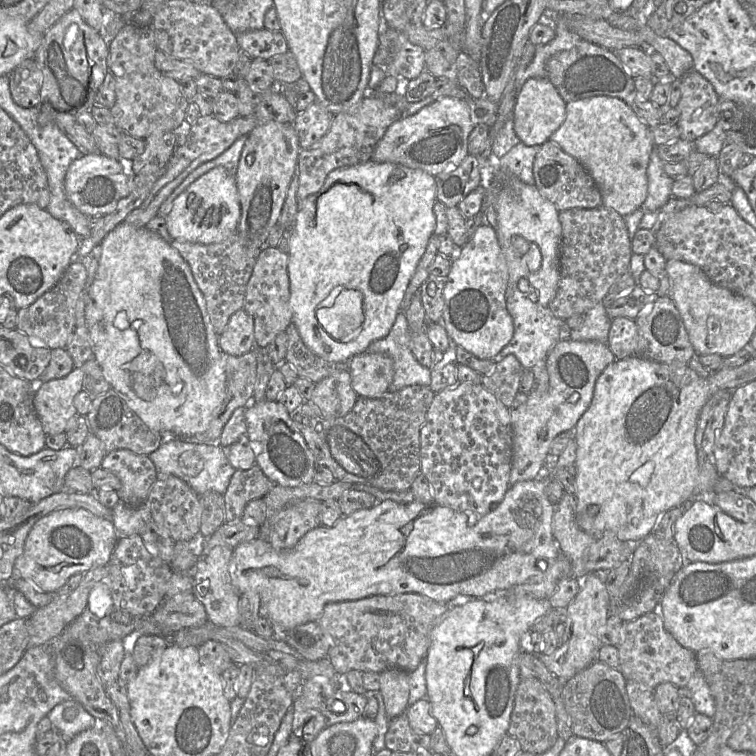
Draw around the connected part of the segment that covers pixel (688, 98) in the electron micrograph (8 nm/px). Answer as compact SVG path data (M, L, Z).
M694 69L685 73L681 80L681 96L675 107L680 111L680 118L676 125L680 132L680 139L695 141L716 126L719 96L712 84Z

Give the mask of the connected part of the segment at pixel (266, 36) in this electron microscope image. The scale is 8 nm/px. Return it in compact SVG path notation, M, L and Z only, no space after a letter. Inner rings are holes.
M266 28L236 34L240 49L251 59L268 60L289 50L287 41L281 32Z

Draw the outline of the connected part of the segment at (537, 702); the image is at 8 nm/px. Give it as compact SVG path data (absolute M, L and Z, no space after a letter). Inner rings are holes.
M538 678L520 679L507 733L520 742L522 751L532 754L546 752L557 741L559 736L557 733L555 702Z

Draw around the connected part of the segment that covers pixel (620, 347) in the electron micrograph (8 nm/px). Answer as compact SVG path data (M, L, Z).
M627 317L612 319L608 338L608 345L616 358L632 356L638 339L636 320Z

